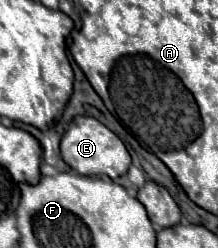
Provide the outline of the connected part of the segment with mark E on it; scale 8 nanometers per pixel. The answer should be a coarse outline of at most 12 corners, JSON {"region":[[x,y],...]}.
{"region":[[75,116],[63,160],[83,176],[123,176],[131,156],[99,120]]}

